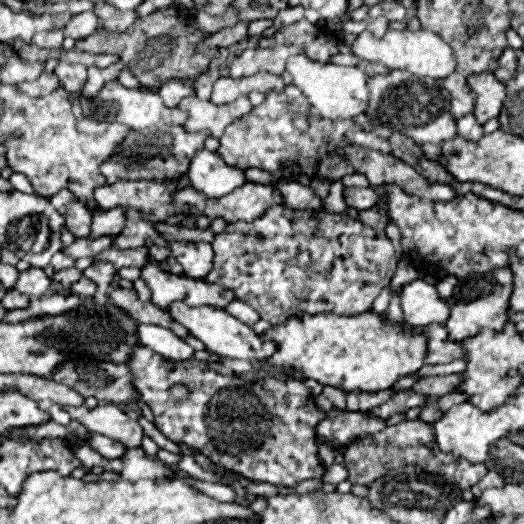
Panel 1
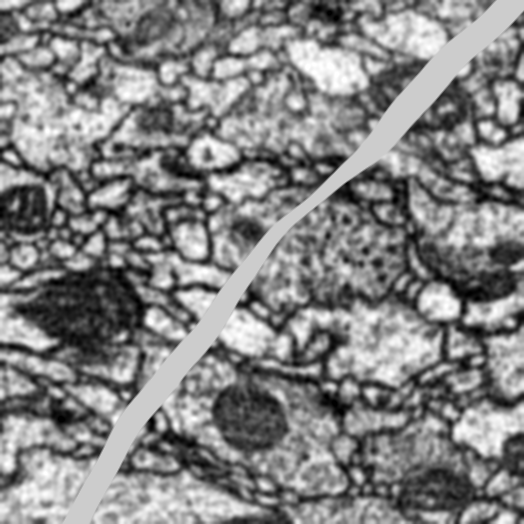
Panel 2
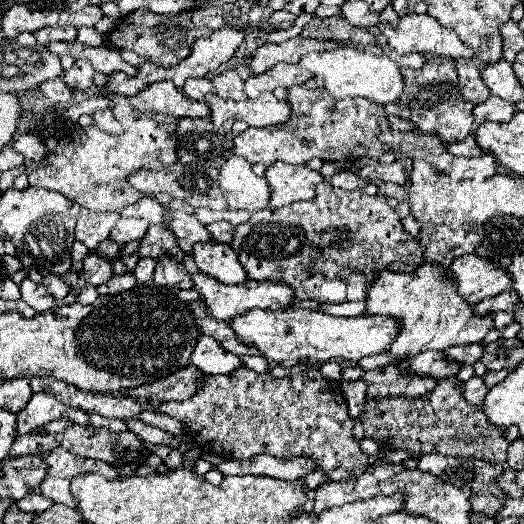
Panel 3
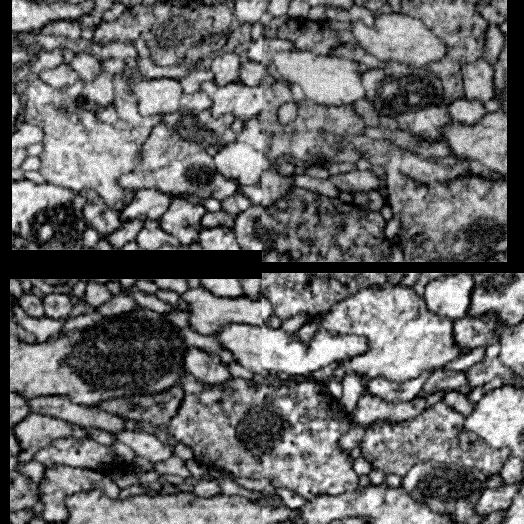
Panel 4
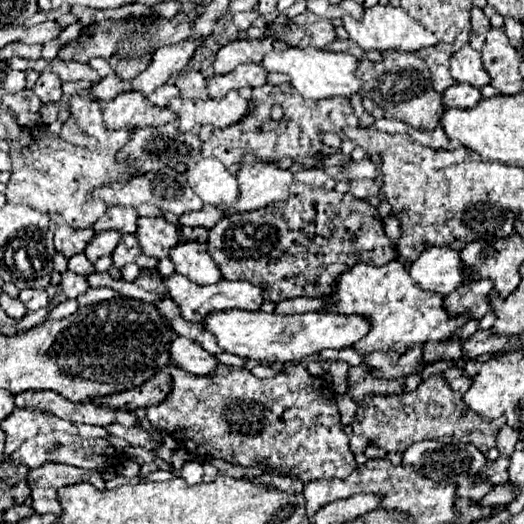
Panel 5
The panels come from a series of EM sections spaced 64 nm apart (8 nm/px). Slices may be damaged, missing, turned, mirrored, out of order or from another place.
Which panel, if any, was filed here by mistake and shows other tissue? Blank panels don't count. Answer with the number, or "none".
none

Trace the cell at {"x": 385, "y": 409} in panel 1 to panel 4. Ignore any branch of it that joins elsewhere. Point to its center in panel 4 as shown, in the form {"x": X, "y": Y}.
{"x": 442, "y": 379}

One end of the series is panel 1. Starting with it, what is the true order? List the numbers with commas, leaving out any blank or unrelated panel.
1, 2, 4, 5, 3

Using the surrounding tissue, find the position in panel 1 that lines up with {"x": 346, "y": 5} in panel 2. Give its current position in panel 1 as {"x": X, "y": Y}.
{"x": 352, "y": 24}

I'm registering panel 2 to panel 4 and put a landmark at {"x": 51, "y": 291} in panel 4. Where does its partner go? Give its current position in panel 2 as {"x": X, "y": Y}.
{"x": 21, "y": 240}

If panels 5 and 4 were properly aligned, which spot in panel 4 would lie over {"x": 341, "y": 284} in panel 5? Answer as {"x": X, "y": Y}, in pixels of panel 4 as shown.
{"x": 358, "y": 300}

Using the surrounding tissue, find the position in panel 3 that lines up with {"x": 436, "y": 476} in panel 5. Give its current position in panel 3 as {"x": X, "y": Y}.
{"x": 443, "y": 487}

